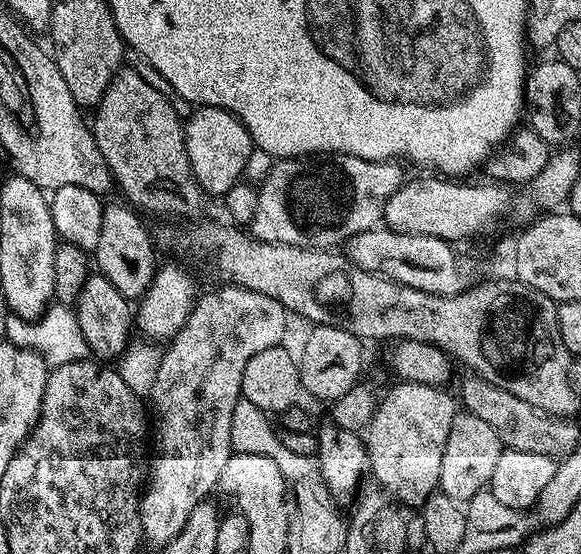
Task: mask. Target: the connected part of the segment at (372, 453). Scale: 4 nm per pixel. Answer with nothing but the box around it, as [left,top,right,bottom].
[364,383,459,506]

